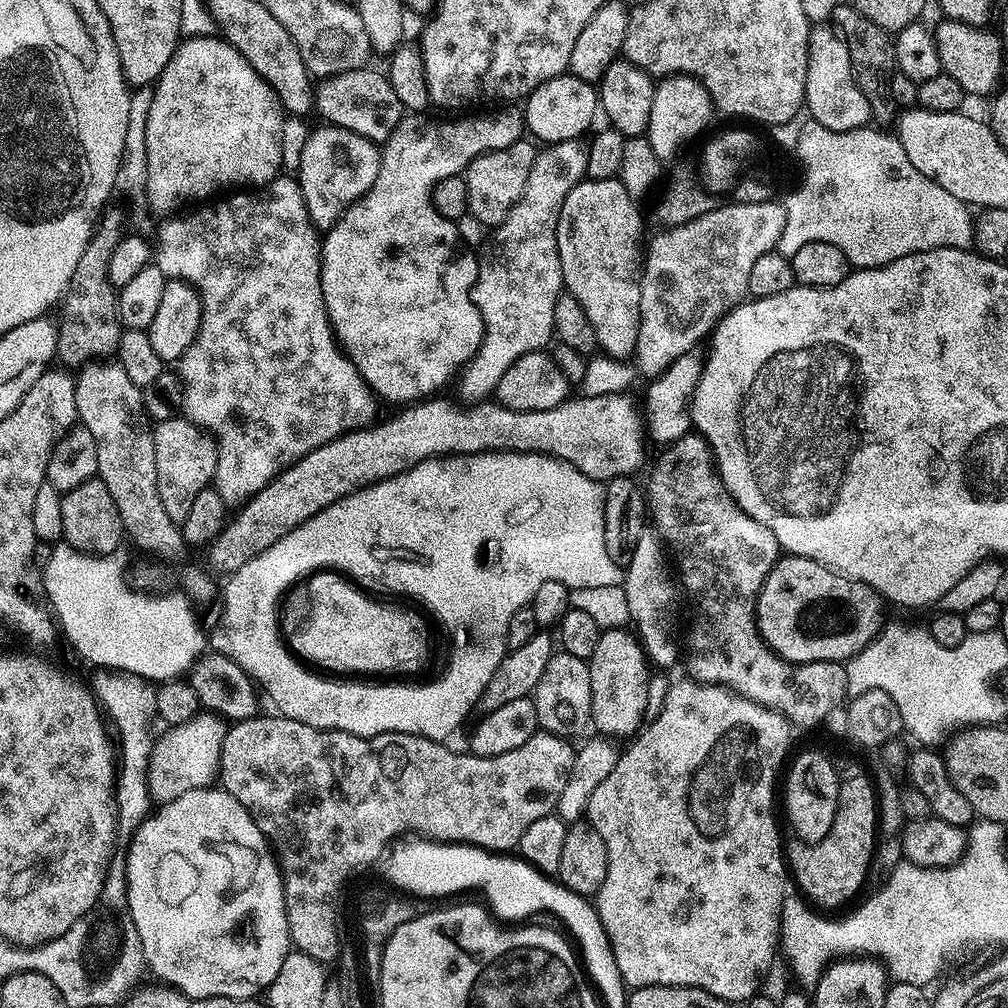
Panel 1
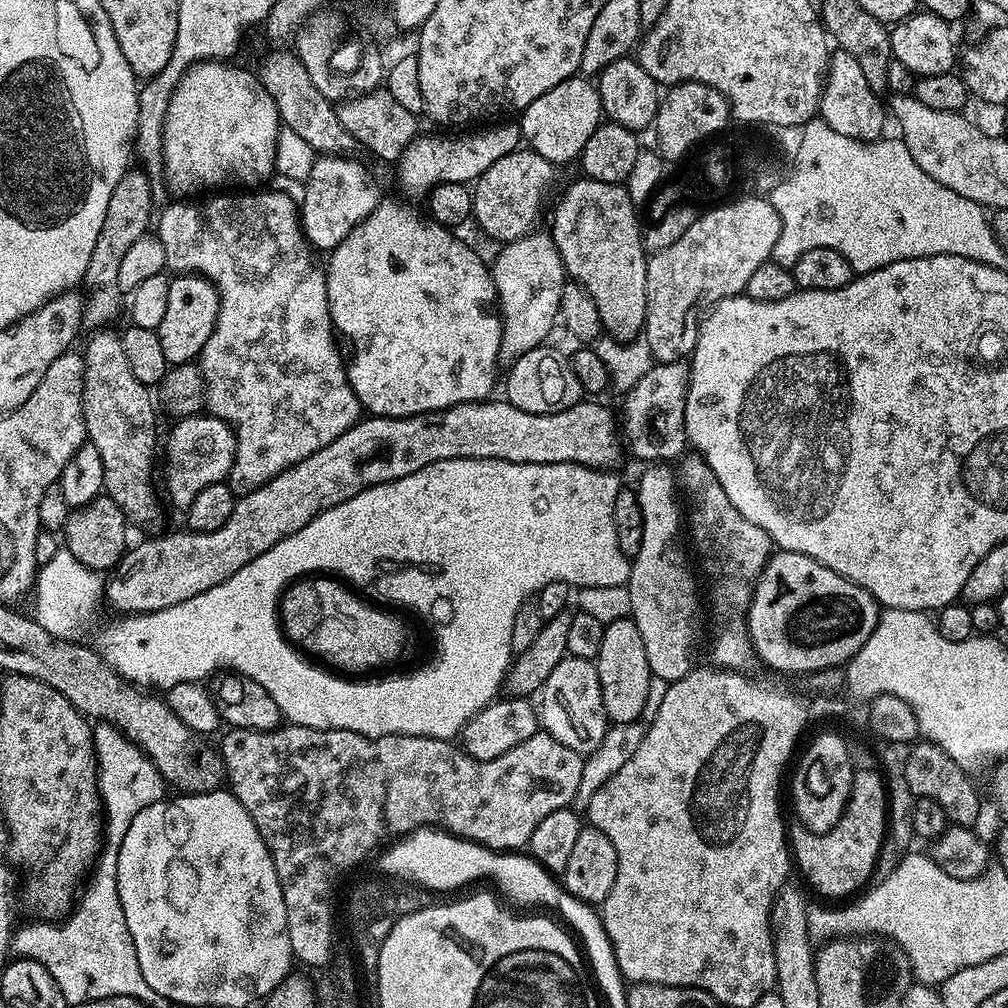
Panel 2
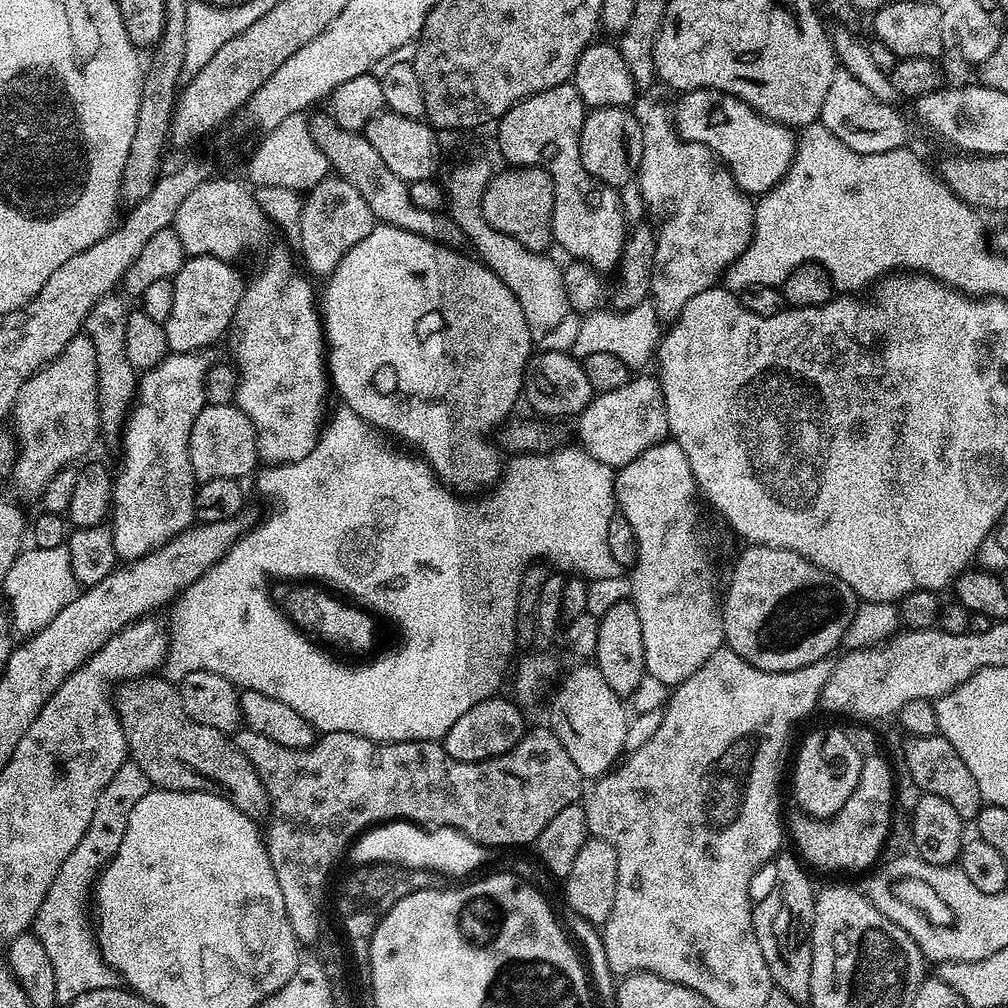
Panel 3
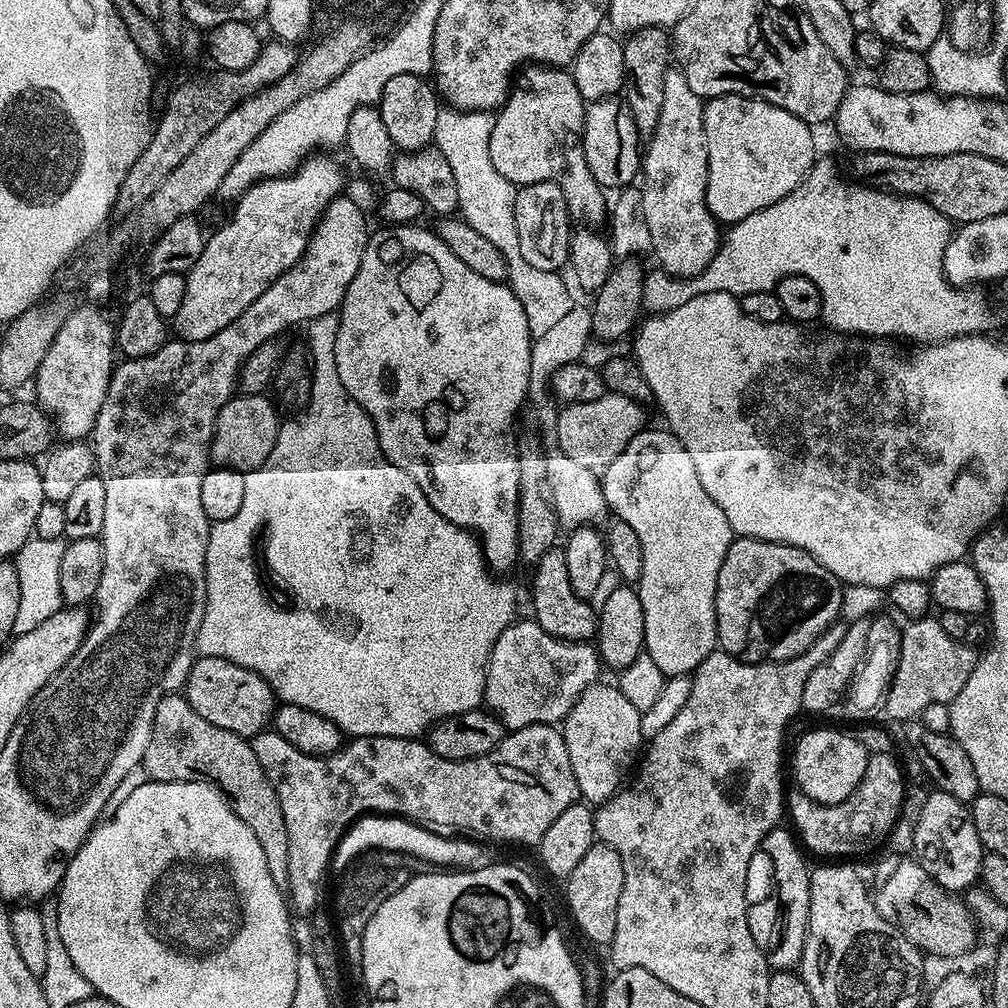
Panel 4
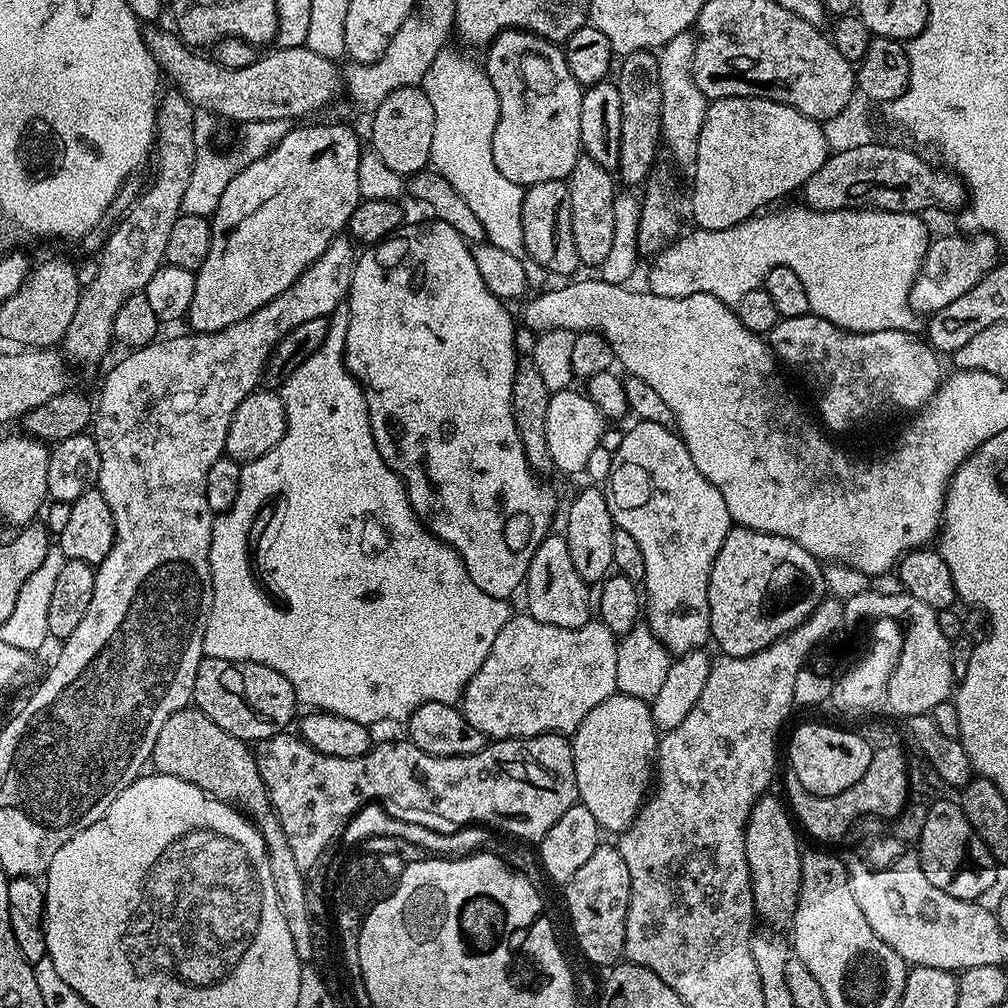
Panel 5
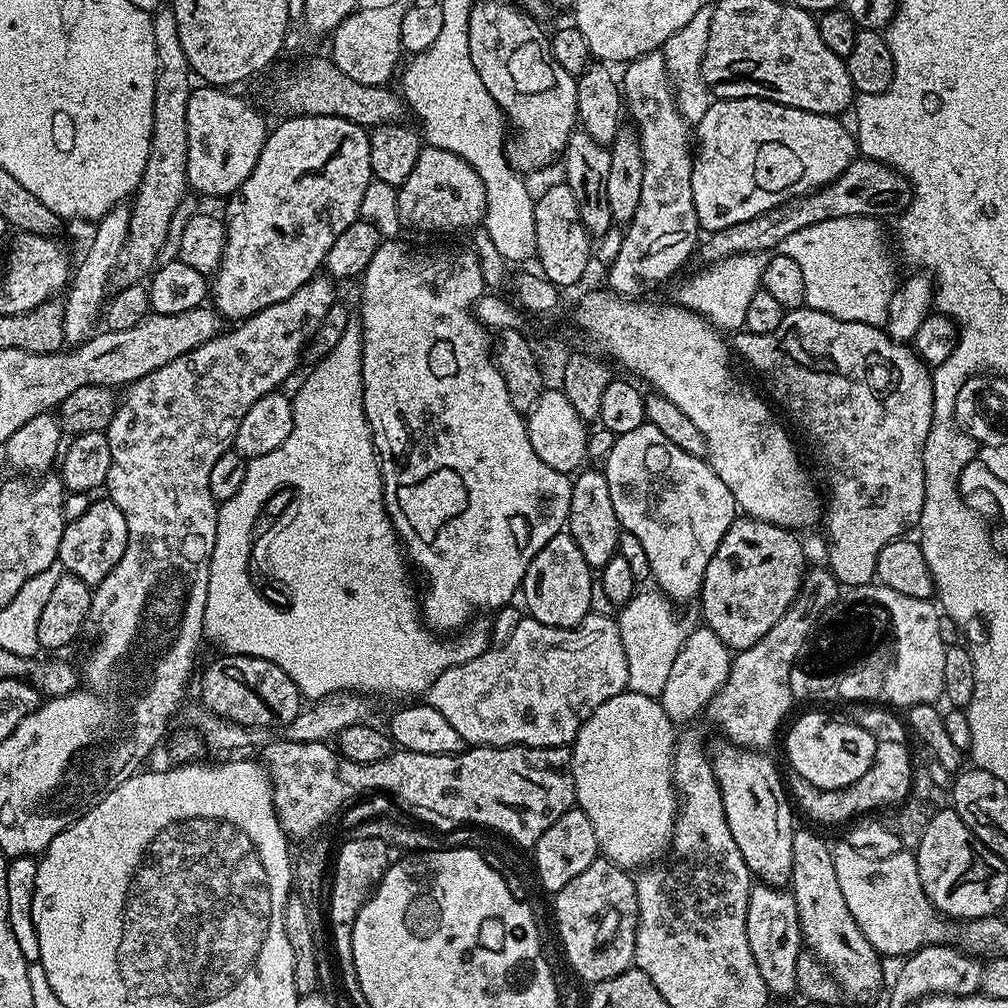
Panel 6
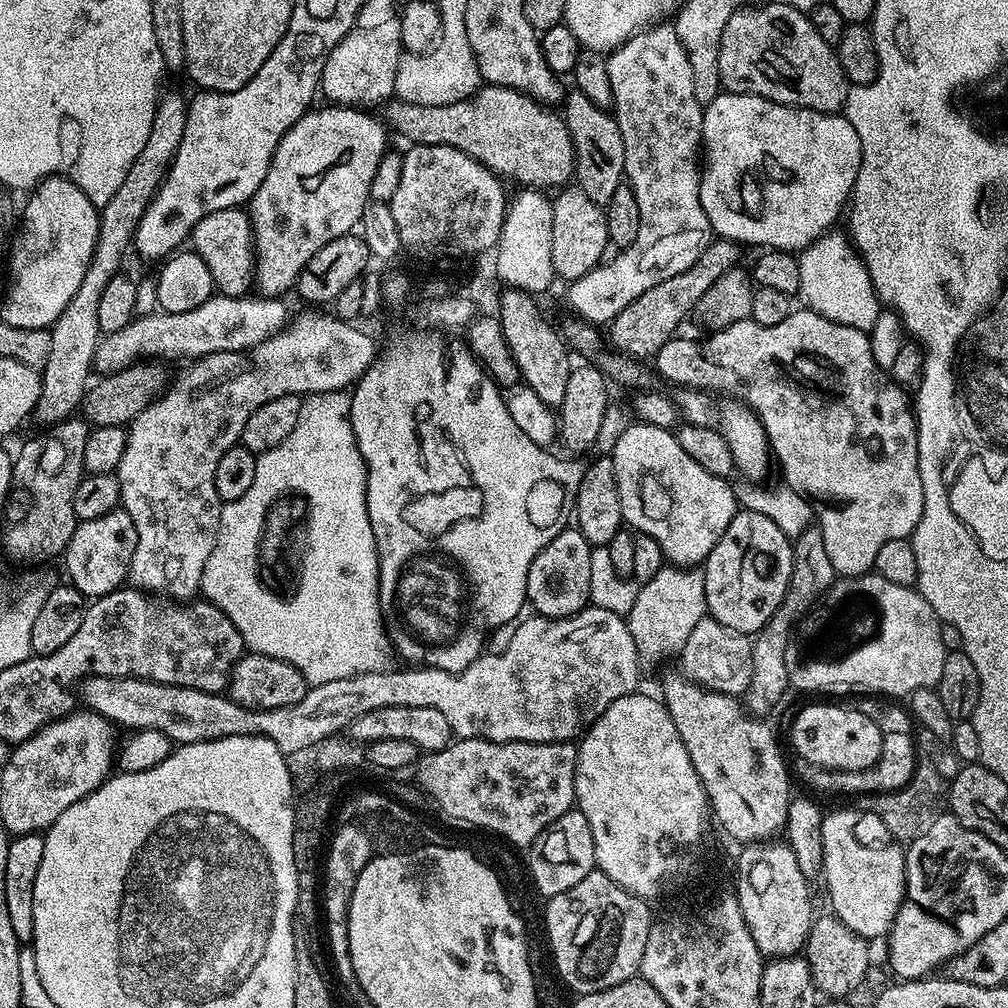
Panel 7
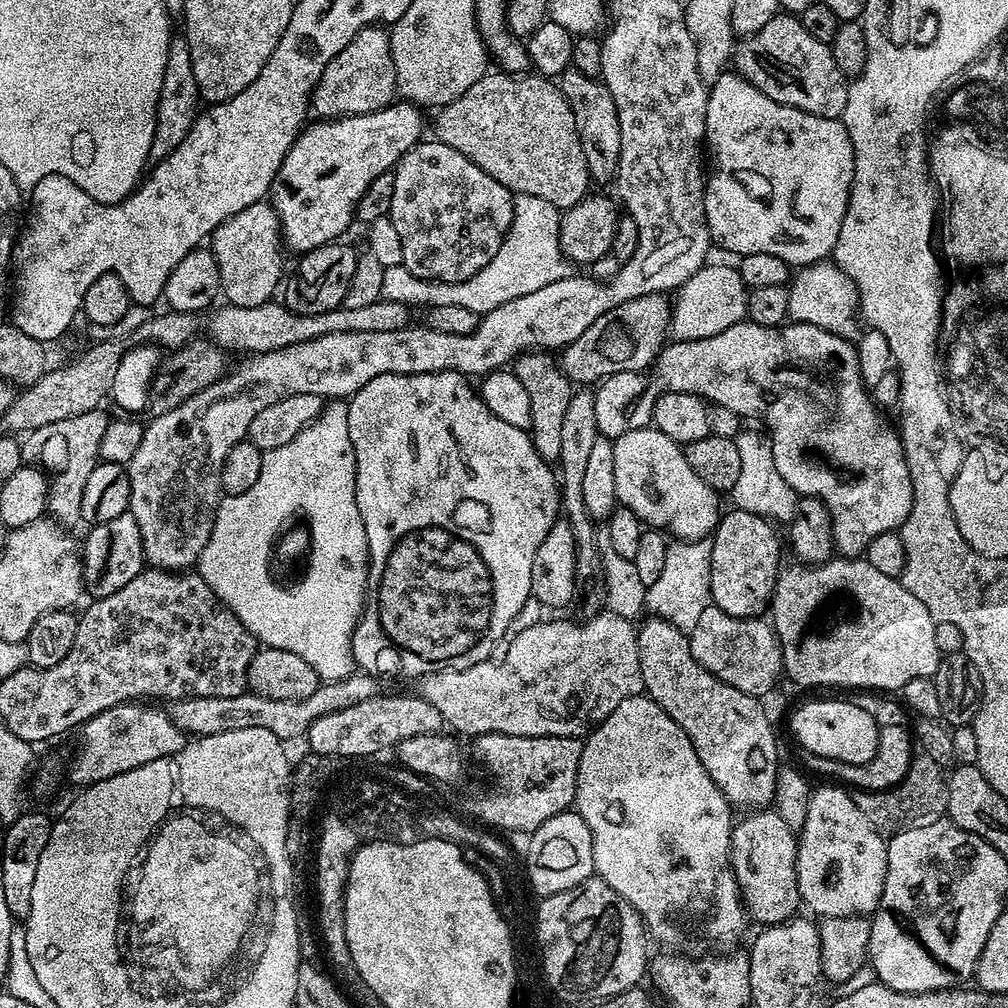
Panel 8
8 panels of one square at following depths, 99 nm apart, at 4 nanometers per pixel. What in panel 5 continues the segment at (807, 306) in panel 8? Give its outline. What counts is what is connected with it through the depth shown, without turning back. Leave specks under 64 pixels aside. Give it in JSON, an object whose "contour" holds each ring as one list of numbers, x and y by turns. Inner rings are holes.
{"contour":[[807,206,800,208,784,208,781,212,768,210,764,215,764,264,766,270,774,270,774,266,786,266,802,278,802,286,806,286,806,294,810,298,812,307,811,315,820,316,826,322,844,329,845,332,877,332,878,330,902,330,903,332,915,329,917,313,912,311,908,304,908,295,911,292,912,284,920,273,923,266,924,256,927,254,930,245,928,228,924,225,925,217,914,212,887,212,881,208,866,208,863,206,849,206,842,210,833,212,819,212]]}

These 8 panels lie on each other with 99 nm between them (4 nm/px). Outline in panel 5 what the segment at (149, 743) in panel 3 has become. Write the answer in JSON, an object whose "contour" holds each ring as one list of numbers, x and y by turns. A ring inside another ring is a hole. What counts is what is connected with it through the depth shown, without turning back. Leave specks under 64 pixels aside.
{"contour":[[189,706,170,714,170,718,166,718,162,730,158,730,158,742,154,742,151,763,156,764,155,771,159,775,173,776,179,780,190,782,202,791,215,796,217,800,225,800,230,805,239,806,243,815,254,821,256,830,260,833,263,851,264,848,268,851,268,864,266,860,268,879,271,880,274,890,278,894,278,906,282,906,282,918,286,918,286,927,290,929,290,938,294,938,294,946,301,961,311,961,308,959,311,958,312,949,314,949,312,940,314,927,309,907,306,906,308,884,306,879,304,880,305,873,298,866,298,862,294,862,294,850,290,850,290,842,286,842,286,830,282,830,280,819,272,810,270,794,262,782,262,774,258,774,255,751,245,741,234,738,234,734,226,734,226,730,222,730,222,726,218,726,218,722,210,722,210,718,206,718,206,714,202,714,199,708]]}

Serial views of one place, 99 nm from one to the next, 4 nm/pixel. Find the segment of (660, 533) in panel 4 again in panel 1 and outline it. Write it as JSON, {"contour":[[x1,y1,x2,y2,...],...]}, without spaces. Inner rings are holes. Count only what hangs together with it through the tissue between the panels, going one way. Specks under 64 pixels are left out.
{"contour":[[645,534,638,538,638,546,634,546,634,554,624,569,624,590,628,595,626,603,629,606,629,621,638,633,638,639,643,647,644,655,657,669,668,670,672,663,678,660,678,644,672,641,672,584,668,581,668,572,664,569,666,556,658,543,657,537]]}

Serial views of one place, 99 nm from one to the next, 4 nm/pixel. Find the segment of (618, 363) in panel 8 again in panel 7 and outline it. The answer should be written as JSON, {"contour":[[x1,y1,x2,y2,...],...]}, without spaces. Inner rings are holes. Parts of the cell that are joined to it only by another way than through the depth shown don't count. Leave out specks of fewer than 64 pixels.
{"contour":[[713,239,702,250,698,262,682,274,674,274,674,278,666,278,666,282,658,282,658,286,650,286,646,294,638,294,626,310,622,310,615,316,611,324,607,325,606,336,611,347,617,352,624,353,628,357,648,358,655,357,667,340,673,339,680,328,680,323,688,315,697,311,700,299,722,278,727,272,733,271,740,260,741,245,733,240]]}

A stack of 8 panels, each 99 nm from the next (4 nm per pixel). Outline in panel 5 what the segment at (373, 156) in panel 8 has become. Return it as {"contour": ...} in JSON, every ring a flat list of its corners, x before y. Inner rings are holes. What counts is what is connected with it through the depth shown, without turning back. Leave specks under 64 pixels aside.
{"contour":[[308,124,305,128,294,126,264,157,260,160,251,161,245,169,242,169,234,178,230,179,218,202,216,212,210,217,212,226,210,250,206,254,202,266,195,270,194,298,190,301,190,310,186,317,186,324,192,327,189,329,193,333,217,332,226,326,234,326,234,322,242,322,242,318,254,314,262,306,266,306,266,302,278,298,278,294,287,290,327,250,332,241,344,229,347,229,348,220,361,202,360,191,358,190,358,162,360,161,361,151,362,145,360,145,359,138,344,124]]}

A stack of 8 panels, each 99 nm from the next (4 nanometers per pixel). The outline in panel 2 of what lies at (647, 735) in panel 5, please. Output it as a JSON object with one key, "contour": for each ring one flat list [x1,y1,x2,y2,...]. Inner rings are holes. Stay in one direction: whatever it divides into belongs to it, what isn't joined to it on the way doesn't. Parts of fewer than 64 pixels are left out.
{"contour":[[566,655,554,666,549,677,538,691,538,724,543,731,549,732,562,746,581,754,595,752,604,741,604,734,610,721,604,714,602,690,598,682,595,663,591,659]]}

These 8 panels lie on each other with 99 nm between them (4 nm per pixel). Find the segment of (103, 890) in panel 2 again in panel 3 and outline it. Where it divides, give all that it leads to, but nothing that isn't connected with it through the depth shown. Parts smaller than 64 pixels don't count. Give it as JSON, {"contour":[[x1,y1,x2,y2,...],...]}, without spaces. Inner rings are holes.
{"contour":[[131,762,123,764,118,774,110,778,106,790,102,790,102,798,98,798,94,818,90,818,90,826,86,834,82,834,82,842,78,842,70,858,62,862,62,870,58,870,54,882,50,882,46,898,42,898,42,906,34,921,34,931,42,946,46,946,50,966,54,966,54,990,61,1005,65,1006,87,991,117,987,117,973,102,958,90,920,88,924,88,916,84,911,90,908,90,893,93,891,94,881,104,865,114,858,118,846,122,846,130,810,134,810,137,802,149,791,148,779,141,768]]}

